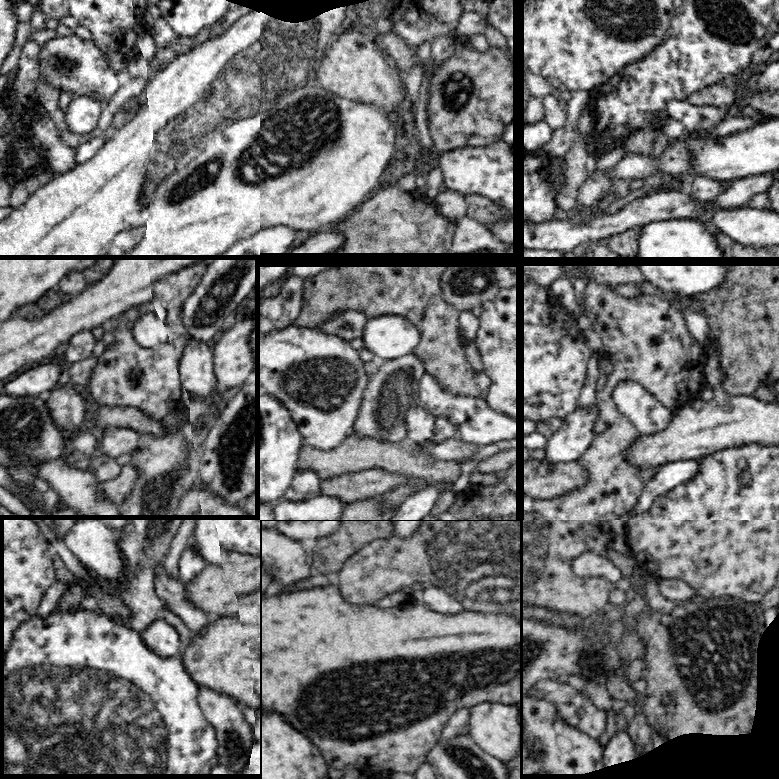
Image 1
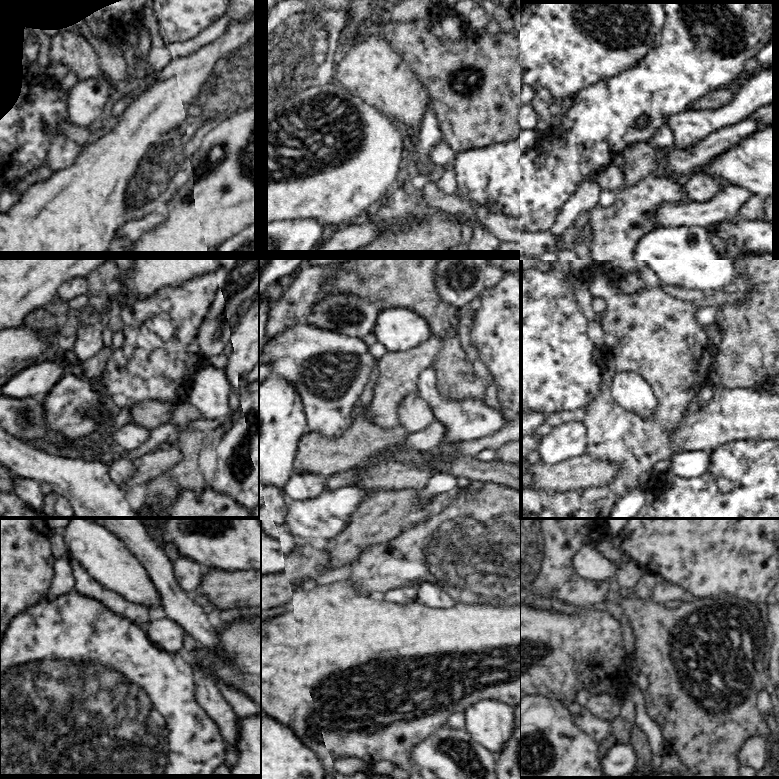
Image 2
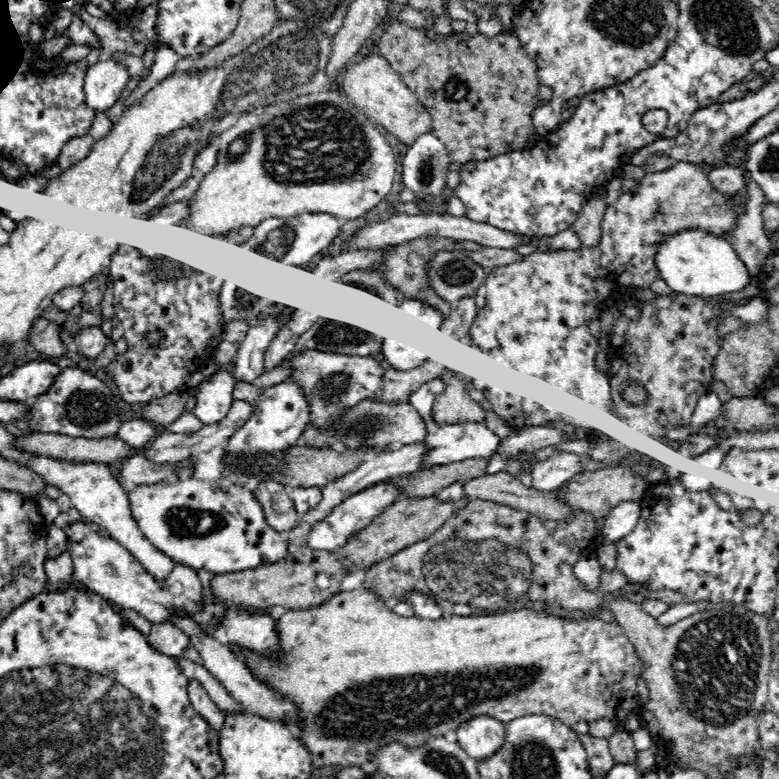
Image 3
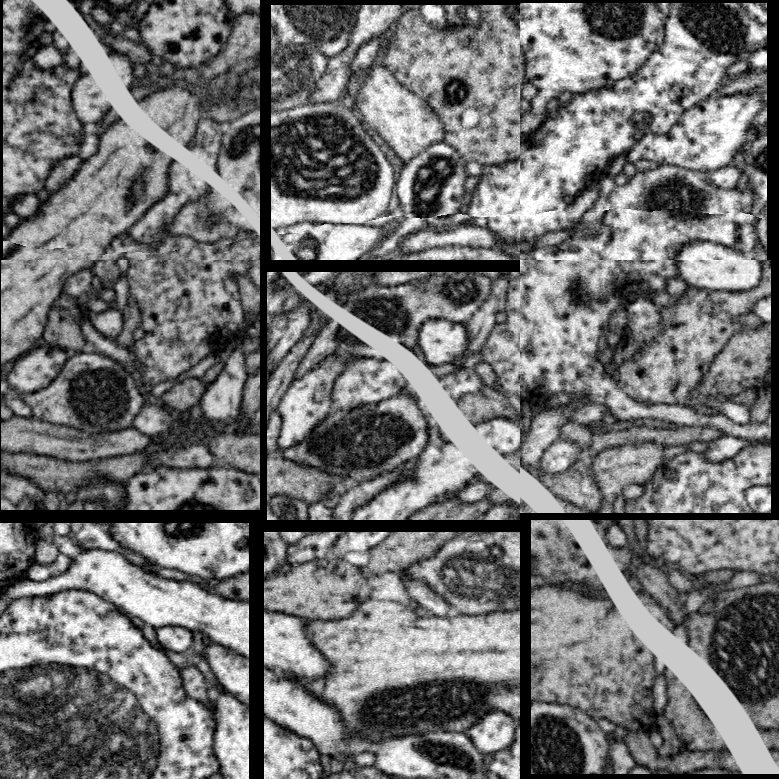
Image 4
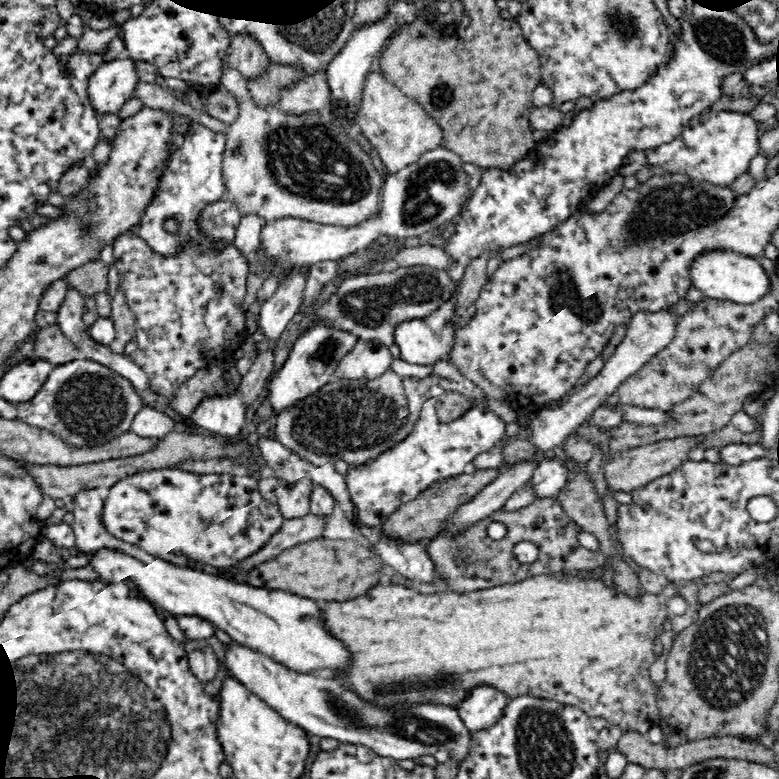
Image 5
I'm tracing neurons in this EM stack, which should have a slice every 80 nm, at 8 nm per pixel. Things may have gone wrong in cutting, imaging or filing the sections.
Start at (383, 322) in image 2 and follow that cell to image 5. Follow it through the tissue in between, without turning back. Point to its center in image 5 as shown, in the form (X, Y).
(425, 341)

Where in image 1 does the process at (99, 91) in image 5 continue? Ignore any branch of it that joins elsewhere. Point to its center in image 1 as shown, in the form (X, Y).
(82, 116)

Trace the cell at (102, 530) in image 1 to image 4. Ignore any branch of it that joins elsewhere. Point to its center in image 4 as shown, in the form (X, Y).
(278, 642)

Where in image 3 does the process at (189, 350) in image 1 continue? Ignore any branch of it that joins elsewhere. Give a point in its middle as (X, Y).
(213, 398)

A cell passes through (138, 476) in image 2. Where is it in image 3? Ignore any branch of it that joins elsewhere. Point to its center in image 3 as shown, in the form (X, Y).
(168, 448)

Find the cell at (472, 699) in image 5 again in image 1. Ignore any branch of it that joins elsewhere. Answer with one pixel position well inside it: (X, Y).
(498, 728)

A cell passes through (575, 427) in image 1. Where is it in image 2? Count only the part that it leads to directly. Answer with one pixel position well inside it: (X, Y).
(569, 440)

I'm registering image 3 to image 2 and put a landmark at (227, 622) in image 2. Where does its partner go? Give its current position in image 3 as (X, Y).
(223, 626)

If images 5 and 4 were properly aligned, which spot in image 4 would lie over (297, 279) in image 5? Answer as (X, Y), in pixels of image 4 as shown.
(323, 283)

